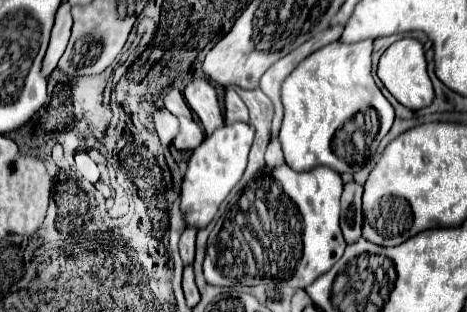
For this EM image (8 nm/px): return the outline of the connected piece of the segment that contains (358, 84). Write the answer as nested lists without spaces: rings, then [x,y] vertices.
[[[336,40],[304,58],[282,84],[282,104],[284,120],[280,128],[280,142],[288,166],[296,172],[304,172],[314,166],[328,166],[340,174],[354,174],[374,156],[380,140],[394,124],[392,104],[384,98],[372,78],[372,40],[360,40],[356,44]]]

